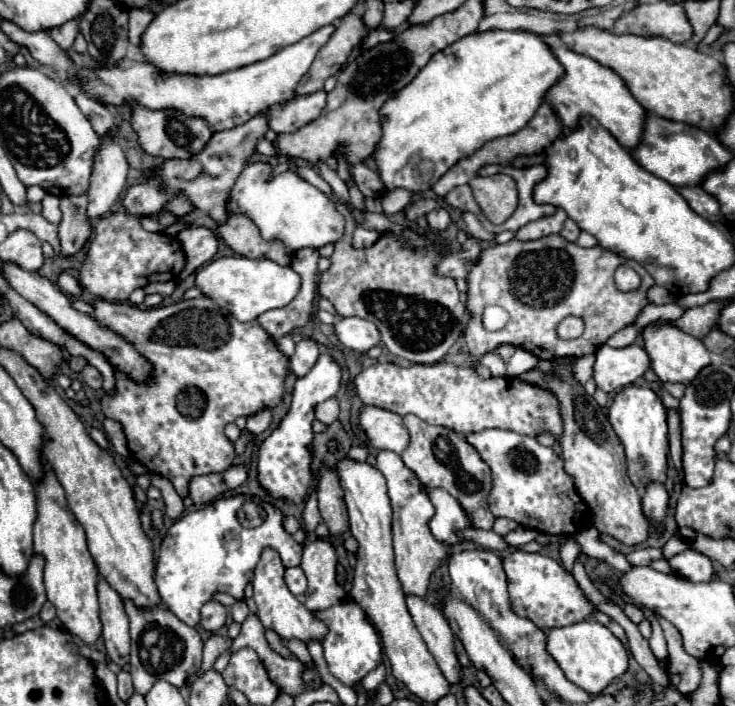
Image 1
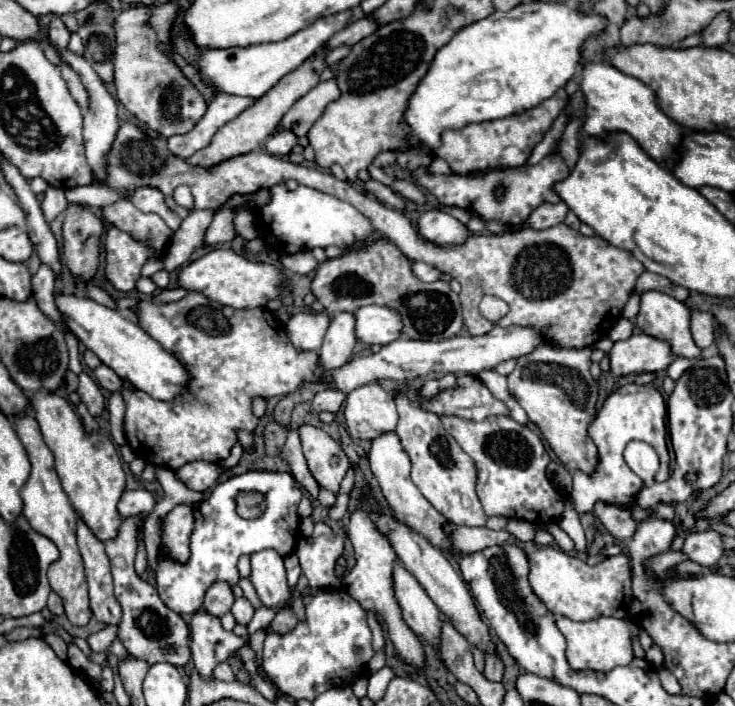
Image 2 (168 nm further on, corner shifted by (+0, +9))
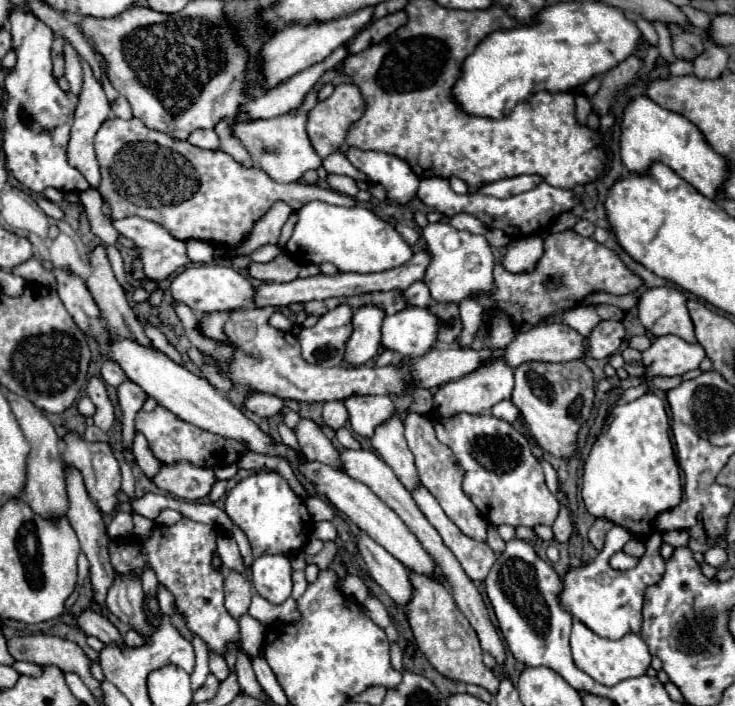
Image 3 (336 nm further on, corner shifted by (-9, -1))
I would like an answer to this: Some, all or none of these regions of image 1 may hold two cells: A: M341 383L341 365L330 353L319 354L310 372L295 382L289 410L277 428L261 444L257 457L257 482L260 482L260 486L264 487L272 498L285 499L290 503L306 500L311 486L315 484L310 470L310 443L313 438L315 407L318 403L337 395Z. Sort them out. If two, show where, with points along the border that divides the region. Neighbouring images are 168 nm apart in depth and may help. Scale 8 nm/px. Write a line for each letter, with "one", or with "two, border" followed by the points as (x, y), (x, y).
A: one

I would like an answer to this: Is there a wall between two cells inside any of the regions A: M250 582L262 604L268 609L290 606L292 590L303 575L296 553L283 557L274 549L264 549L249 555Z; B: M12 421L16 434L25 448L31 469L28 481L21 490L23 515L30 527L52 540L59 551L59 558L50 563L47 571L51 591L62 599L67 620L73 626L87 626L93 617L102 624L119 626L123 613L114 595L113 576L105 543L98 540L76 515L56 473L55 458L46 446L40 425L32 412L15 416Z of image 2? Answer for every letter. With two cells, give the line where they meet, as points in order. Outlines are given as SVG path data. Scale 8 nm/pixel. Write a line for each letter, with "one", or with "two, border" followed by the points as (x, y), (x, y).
A: two, border (283, 557), (286, 582), (292, 589)
B: two, border (78, 517), (75, 532), (76, 540), (87, 582), (89, 608), (93, 616)

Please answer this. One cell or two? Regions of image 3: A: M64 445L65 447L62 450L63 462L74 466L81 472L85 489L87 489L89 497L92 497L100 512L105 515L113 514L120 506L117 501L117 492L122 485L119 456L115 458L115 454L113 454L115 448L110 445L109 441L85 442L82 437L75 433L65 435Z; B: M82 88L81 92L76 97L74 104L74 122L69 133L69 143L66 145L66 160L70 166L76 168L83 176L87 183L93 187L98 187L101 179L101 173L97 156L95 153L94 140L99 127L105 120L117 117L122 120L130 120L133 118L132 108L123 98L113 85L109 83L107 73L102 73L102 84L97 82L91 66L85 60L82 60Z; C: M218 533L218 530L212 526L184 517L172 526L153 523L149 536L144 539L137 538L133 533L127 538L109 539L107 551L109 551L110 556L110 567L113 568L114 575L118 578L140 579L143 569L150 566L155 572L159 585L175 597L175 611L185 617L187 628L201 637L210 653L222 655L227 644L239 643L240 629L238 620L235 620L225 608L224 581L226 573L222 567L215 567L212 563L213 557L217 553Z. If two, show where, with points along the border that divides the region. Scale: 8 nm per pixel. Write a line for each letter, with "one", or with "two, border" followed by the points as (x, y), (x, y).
A: one
B: two, border (102, 84), (102, 90), (108, 99), (112, 116)
C: one

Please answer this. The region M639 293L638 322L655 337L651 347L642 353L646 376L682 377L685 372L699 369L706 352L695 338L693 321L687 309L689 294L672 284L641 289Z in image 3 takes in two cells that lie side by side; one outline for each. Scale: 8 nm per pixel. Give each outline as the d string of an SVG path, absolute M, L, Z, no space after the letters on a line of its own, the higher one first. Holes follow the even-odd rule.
M672 284L641 289L639 293L637 318L649 334L675 335L687 342L696 342L687 309L689 294Z
M675 335L655 337L651 347L642 353L646 376L682 377L685 372L699 369L701 361L706 358L705 348L699 342L687 342Z

